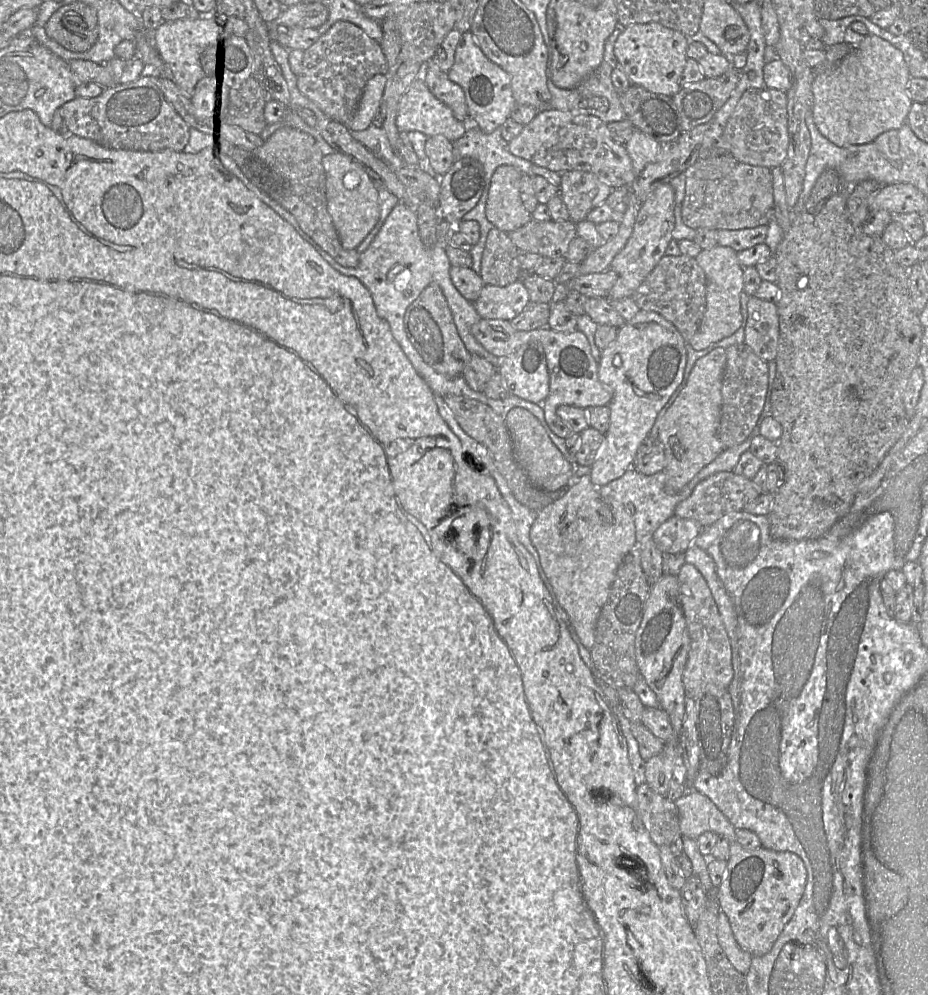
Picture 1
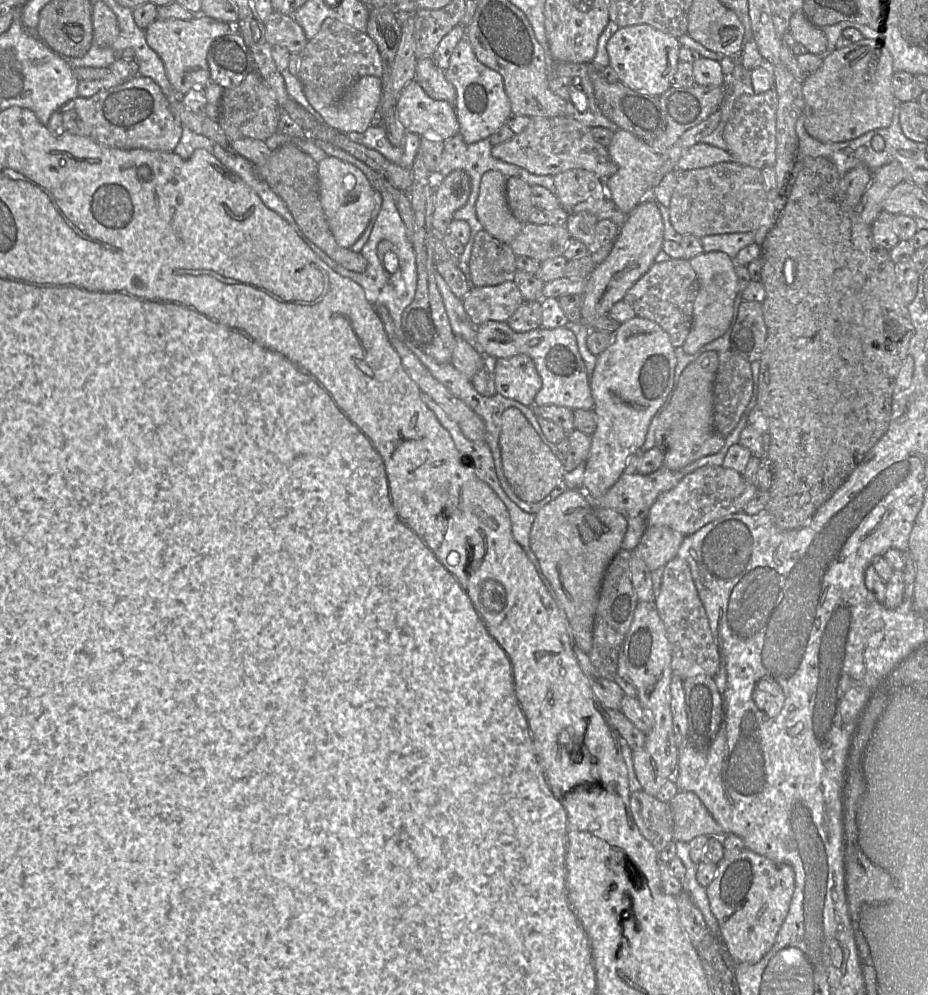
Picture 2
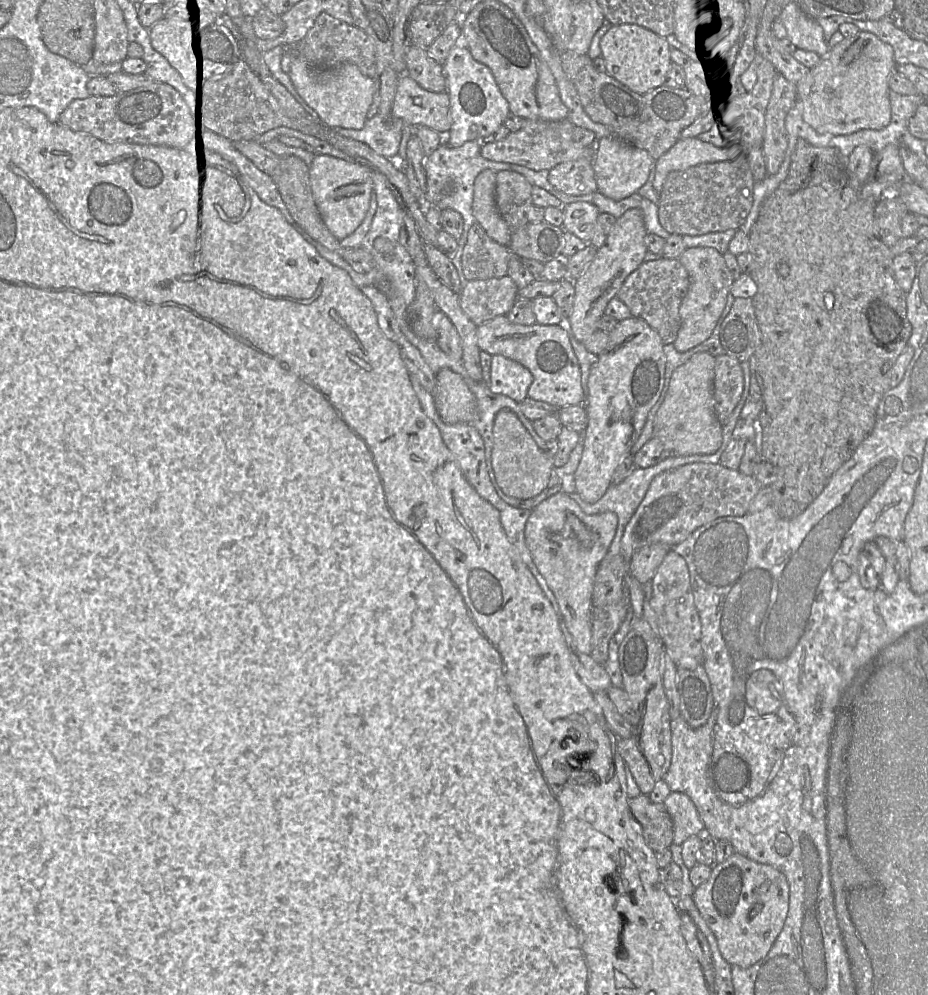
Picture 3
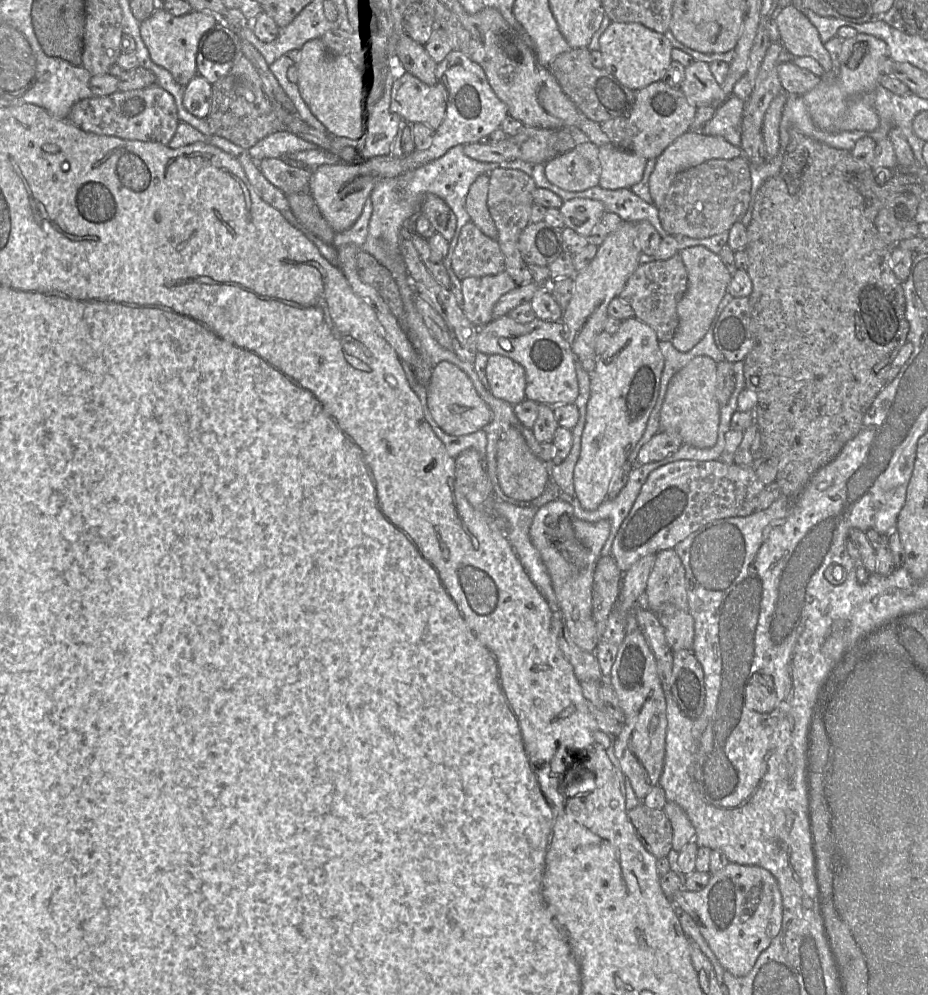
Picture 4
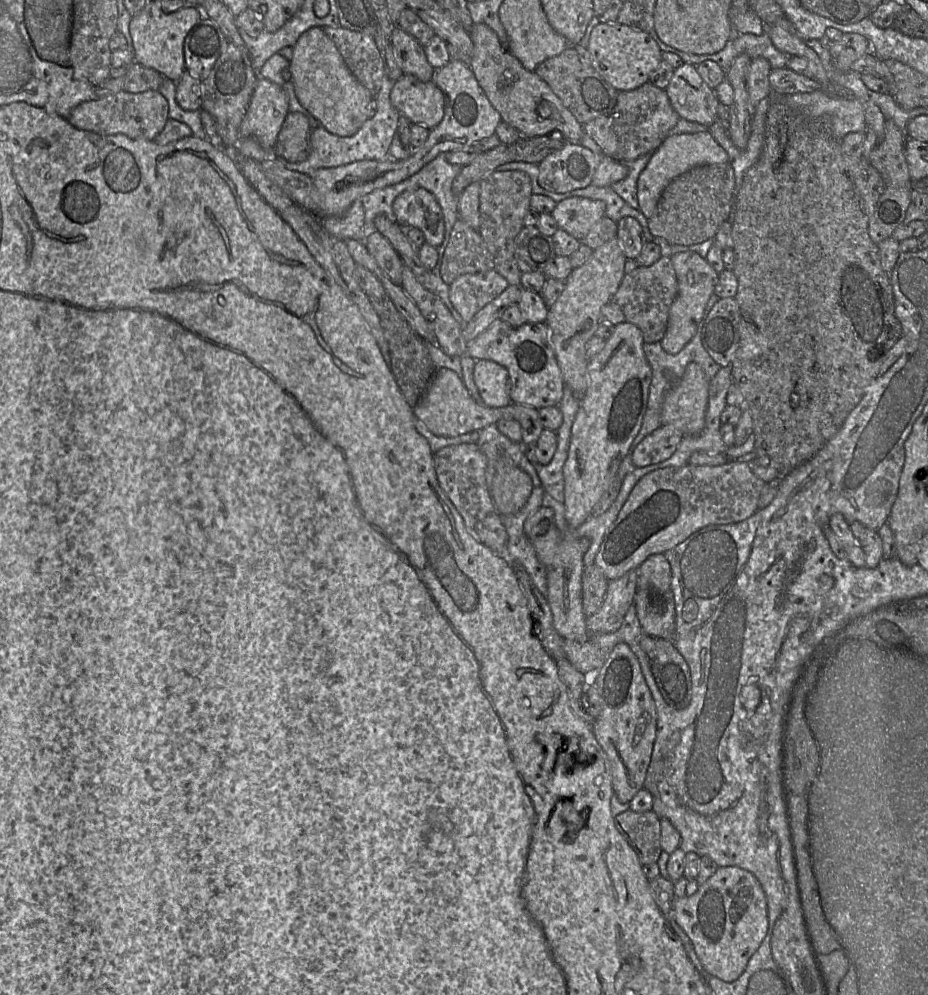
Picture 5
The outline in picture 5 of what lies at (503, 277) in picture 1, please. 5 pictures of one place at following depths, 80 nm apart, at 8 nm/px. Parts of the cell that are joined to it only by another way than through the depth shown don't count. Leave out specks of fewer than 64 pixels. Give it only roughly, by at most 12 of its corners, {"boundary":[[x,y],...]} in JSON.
{"boundary":[[458,219],[440,276],[449,285],[467,273],[493,270],[480,233]]}

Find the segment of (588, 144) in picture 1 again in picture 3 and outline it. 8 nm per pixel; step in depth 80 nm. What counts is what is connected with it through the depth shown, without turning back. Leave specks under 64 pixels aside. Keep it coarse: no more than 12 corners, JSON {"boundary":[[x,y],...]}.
{"boundary":[[527,119],[481,155],[549,171],[595,146],[573,140],[574,125]]}

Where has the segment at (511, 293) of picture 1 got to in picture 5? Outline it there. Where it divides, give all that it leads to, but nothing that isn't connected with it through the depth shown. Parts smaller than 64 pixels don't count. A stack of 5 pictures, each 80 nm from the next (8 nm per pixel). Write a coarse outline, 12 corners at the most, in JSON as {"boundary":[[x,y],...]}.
{"boundary":[[495,269],[467,273],[449,285],[466,324],[510,284]]}

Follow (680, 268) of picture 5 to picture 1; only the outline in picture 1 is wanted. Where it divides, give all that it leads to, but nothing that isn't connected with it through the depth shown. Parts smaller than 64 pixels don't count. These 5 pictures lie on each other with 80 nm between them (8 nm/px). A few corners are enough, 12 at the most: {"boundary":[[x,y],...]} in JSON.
{"boundary":[[727,246],[702,250],[706,308],[694,350],[736,333],[743,267]]}

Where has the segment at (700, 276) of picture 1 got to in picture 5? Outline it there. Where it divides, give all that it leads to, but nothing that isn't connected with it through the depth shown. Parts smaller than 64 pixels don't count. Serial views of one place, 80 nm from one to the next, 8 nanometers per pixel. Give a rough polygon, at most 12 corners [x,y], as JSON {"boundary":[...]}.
{"boundary":[[672,257],[625,274],[612,301],[660,342],[678,282]]}

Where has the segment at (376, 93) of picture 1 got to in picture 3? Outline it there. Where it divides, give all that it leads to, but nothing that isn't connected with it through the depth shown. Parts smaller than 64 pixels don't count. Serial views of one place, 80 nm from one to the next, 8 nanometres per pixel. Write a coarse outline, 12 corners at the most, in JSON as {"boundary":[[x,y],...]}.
{"boundary":[[352,63],[289,77],[333,130],[362,130],[377,90]]}

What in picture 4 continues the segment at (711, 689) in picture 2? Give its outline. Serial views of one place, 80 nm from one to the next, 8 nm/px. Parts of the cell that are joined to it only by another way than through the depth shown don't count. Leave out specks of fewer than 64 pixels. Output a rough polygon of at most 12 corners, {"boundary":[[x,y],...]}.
{"boundary":[[692,651],[673,652],[671,693],[701,716],[704,672]]}

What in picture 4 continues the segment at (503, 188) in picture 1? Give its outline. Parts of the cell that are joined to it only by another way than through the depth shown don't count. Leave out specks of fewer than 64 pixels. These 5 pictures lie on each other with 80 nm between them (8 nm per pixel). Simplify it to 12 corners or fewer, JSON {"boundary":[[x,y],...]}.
{"boundary":[[488,174],[474,181],[466,197],[471,221],[497,240],[498,231],[487,205]]}

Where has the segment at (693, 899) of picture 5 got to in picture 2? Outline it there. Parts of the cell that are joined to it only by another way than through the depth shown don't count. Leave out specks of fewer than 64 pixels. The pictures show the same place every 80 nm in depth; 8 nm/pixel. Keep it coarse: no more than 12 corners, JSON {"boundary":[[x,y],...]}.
{"boundary":[[729,852],[705,888],[736,963],[757,963],[788,914],[794,870]]}

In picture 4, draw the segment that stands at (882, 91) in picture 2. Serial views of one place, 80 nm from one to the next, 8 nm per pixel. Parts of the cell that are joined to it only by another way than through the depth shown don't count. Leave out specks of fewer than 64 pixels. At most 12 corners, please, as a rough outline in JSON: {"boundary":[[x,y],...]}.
{"boundary":[[843,39],[802,95],[831,133],[877,130],[874,91],[887,44]]}

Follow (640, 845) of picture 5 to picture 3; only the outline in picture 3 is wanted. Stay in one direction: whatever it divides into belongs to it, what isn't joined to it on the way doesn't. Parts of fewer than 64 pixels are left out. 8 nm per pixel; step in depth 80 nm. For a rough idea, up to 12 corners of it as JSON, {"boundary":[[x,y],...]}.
{"boundary":[[629,799],[646,844],[658,853],[673,843],[664,803]]}

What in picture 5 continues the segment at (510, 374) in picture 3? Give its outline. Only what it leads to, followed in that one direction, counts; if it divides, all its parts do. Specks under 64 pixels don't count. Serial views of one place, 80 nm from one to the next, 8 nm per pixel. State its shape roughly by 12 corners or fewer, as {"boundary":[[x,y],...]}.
{"boundary":[[476,360],[473,380],[484,405],[511,403],[502,365]]}

